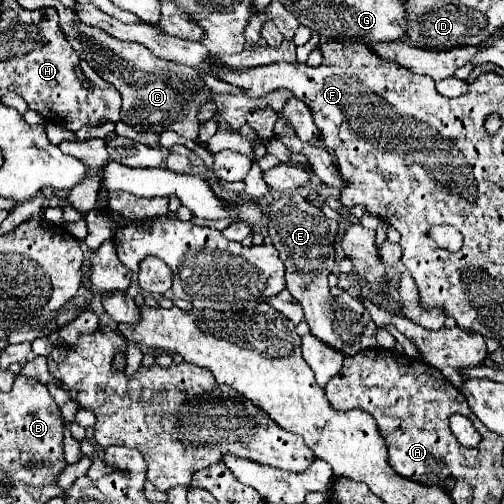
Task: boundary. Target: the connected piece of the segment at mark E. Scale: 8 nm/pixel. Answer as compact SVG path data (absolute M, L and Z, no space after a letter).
M300 193L280 195L268 207L266 215L266 231L270 235L272 245L278 249L280 259L286 265L286 289L302 303L310 333L326 345L338 349L346 357L352 357L362 349L376 347L376 323L370 319L360 299L348 295L348 305L344 305L340 299L334 299L328 289L326 277L334 269L332 245L338 233L338 223L334 219L328 219Z

